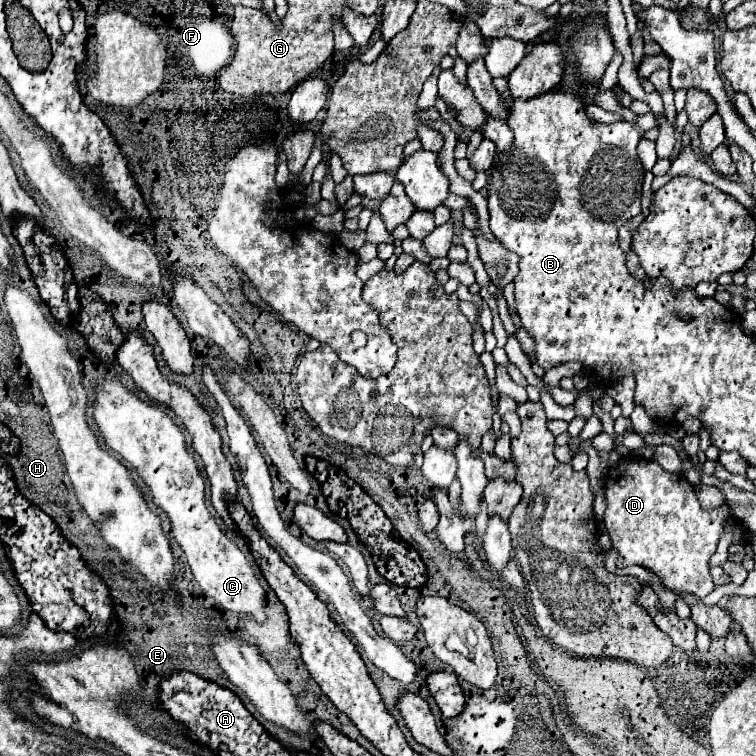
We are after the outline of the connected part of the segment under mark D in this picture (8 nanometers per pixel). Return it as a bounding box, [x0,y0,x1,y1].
[604,459,730,599]

